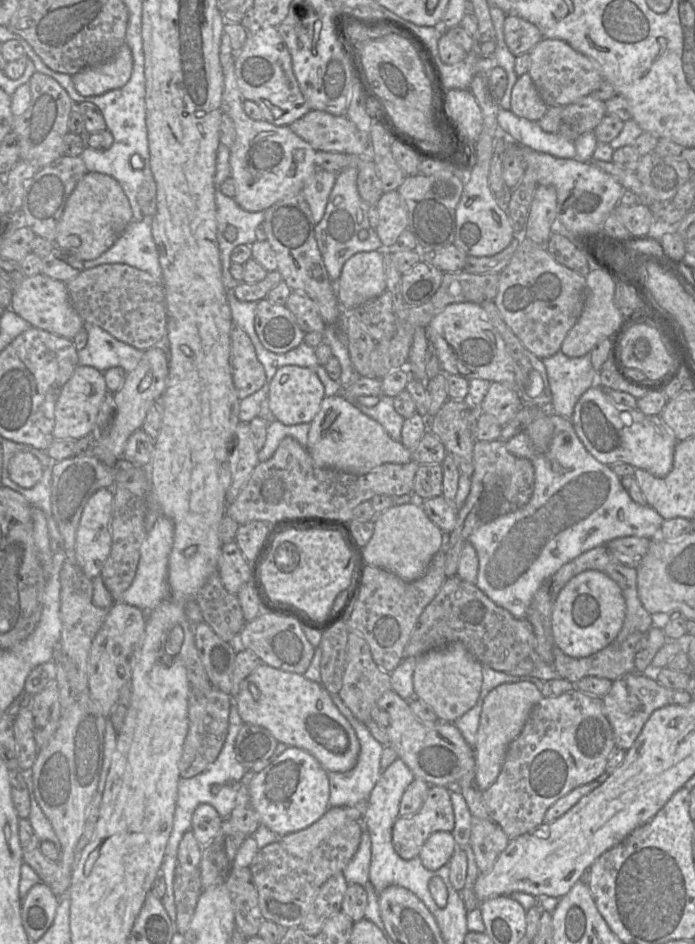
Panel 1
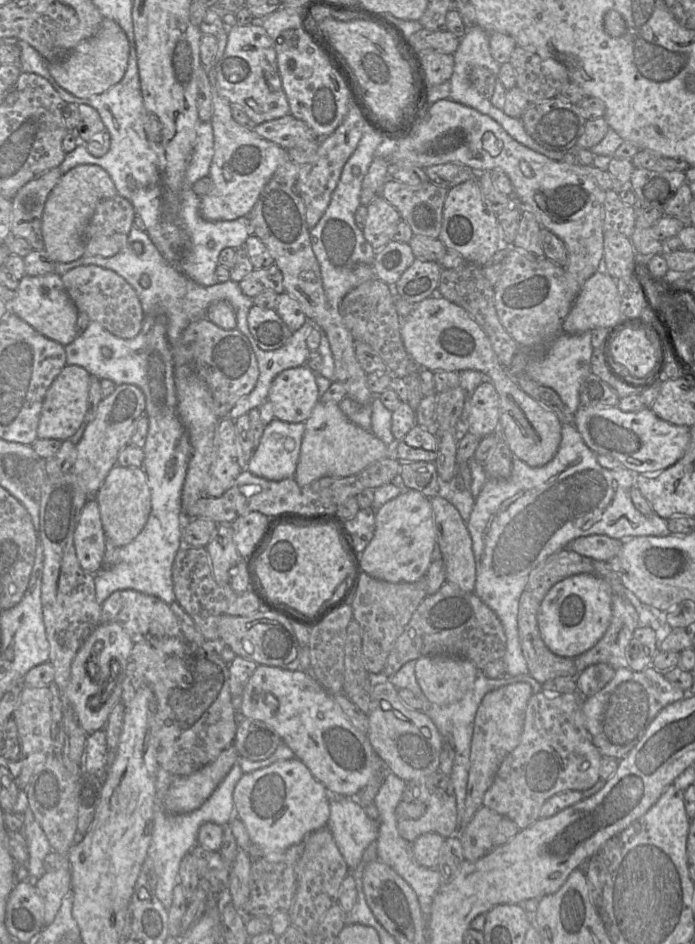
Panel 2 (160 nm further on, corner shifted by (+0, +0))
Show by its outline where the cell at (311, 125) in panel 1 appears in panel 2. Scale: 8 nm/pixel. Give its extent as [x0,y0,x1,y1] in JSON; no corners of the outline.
[253,114,322,150]

